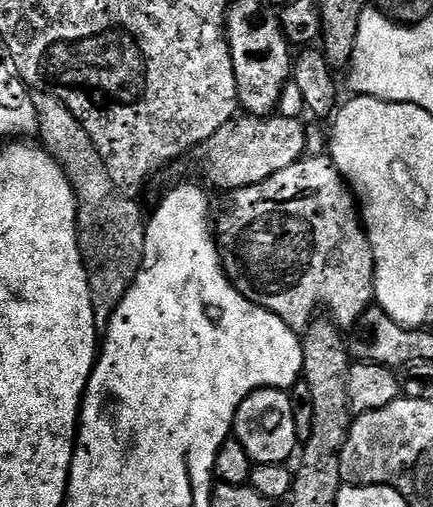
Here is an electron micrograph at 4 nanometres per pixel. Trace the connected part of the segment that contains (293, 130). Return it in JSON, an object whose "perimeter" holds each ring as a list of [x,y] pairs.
{"perimeter":[[[238,116],[215,130],[200,150],[206,161],[205,181],[215,182],[223,192],[239,190],[260,184],[262,180],[268,180],[268,176],[276,176],[276,172],[301,160],[307,153],[305,124],[298,116],[278,117]]]}

